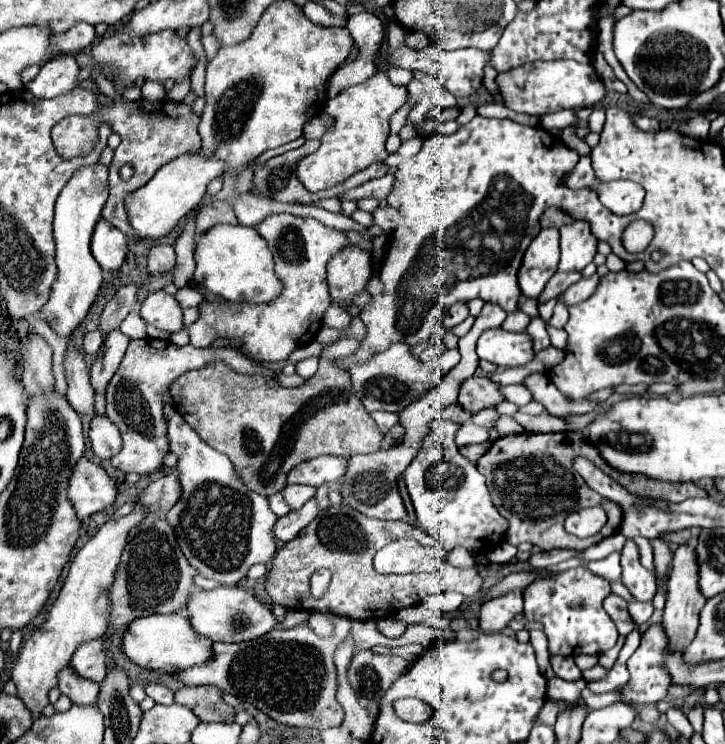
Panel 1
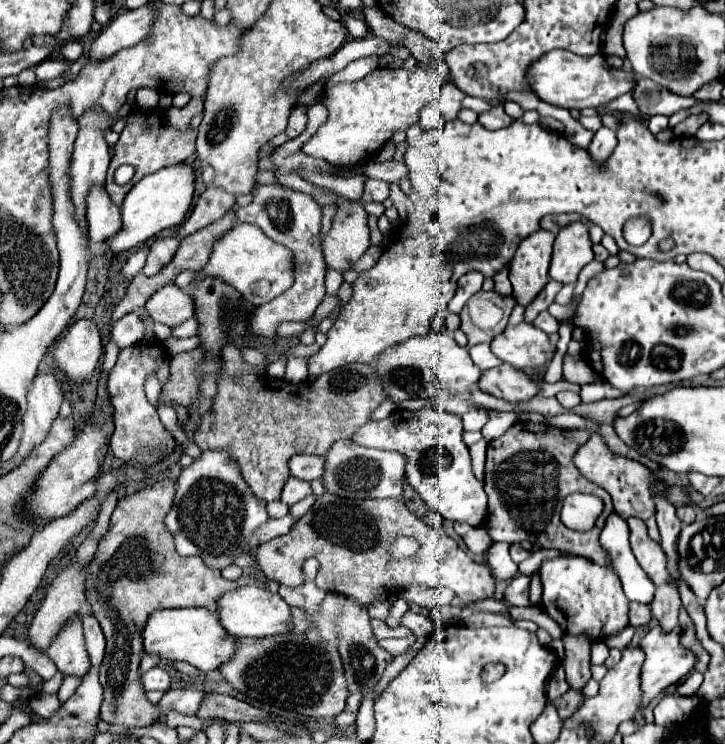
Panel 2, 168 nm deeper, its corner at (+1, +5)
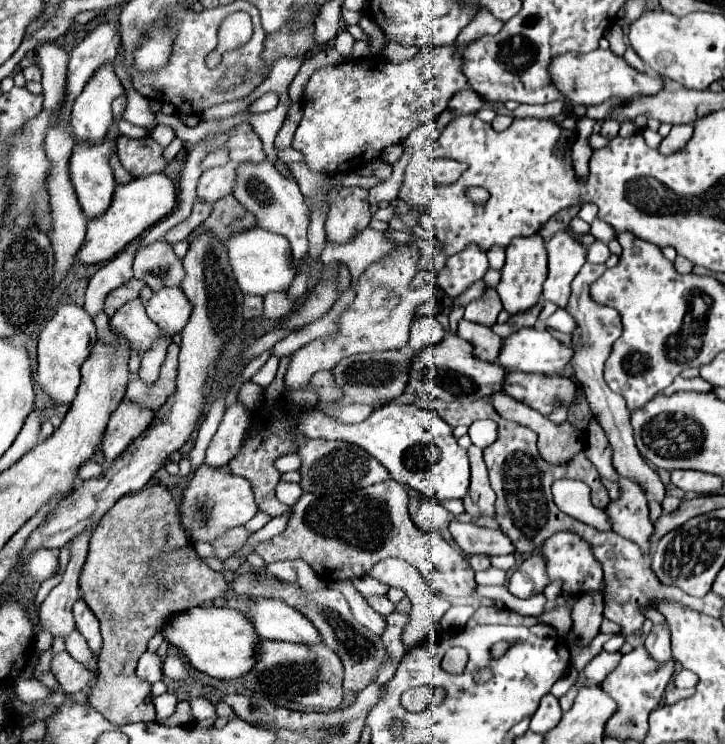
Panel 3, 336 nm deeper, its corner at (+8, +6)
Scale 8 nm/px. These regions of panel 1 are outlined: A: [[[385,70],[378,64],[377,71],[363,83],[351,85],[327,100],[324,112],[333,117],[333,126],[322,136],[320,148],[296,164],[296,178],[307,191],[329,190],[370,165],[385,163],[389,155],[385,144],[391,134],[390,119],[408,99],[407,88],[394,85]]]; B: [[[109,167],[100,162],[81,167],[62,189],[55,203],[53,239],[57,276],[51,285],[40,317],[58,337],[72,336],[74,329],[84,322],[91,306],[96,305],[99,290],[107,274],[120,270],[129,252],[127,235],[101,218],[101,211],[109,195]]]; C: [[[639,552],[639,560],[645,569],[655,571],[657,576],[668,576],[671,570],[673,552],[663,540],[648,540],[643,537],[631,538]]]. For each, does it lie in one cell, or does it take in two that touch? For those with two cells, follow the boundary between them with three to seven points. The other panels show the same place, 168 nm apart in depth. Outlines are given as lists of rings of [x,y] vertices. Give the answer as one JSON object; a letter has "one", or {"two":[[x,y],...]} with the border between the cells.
{"A":"one","B":{"two":[[100,217],[91,234],[90,251],[97,264],[106,274]]},"C":{"two":[[650,540],[653,555],[655,570]]}}

